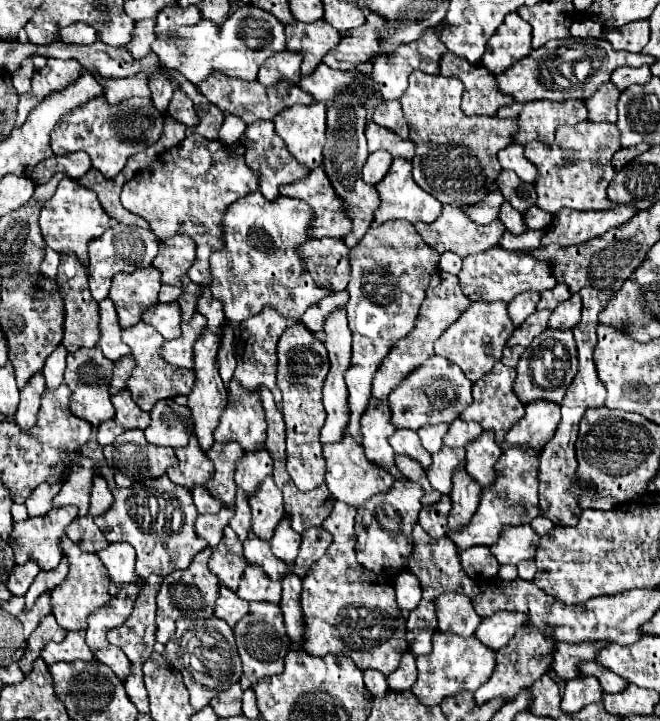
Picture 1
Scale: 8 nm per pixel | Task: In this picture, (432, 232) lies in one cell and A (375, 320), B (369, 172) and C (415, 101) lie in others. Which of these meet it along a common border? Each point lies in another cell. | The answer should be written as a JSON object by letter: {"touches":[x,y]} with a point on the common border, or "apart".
{"A":{"touches":[425,241]},"B":"apart","C":{"touches":[453,205]}}

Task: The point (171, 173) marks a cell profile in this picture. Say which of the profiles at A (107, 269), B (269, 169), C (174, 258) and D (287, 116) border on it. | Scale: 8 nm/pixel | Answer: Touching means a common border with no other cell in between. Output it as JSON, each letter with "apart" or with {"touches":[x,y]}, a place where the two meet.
{"A":{"touches":[154,235]},"B":{"touches":[251,169]},"C":{"touches":[194,243]},"D":"apart"}

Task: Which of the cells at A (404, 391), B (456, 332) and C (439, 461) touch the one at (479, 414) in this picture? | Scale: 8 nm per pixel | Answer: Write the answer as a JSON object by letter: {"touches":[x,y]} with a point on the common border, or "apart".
{"A":{"touches":[470,402]},"B":{"touches":[487,373]},"C":"apart"}

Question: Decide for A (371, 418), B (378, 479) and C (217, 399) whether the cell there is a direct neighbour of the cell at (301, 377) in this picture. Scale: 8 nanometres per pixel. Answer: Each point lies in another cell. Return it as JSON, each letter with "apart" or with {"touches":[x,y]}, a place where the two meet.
{"A":"apart","B":{"touches":[325,463]},"C":"apart"}

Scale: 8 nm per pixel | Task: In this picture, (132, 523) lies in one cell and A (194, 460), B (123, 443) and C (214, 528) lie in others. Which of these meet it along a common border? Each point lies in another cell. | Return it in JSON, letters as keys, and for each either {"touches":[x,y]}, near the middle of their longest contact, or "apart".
{"A":{"touches":[176,482]},"B":{"touches":[133,481]},"C":{"touches":[196,532]}}

